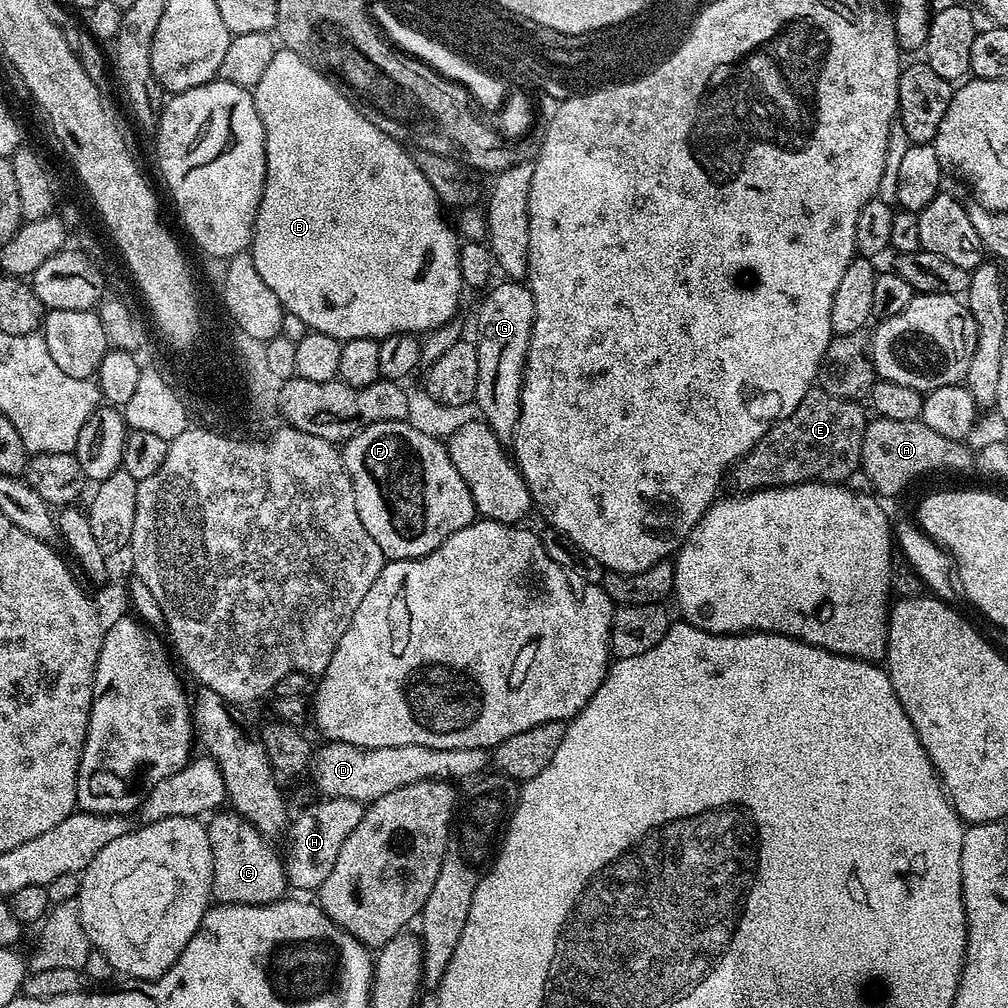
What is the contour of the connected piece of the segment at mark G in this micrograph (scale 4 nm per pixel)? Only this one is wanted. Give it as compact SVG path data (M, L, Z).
M511 278L503 281L505 284L499 282L493 283L491 287L483 293L484 301L480 304L480 309L476 312L476 328L480 331L480 340L475 341L476 353L478 354L478 386L476 387L476 398L474 401L475 407L480 407L479 415L482 417L484 423L492 427L492 433L497 436L502 442L511 441L516 427L518 426L518 418L520 417L520 391L524 385L524 363L528 360L528 347L530 346L530 338L532 337L532 323L536 317L534 310L534 298L532 291L528 289L527 283L517 282Z

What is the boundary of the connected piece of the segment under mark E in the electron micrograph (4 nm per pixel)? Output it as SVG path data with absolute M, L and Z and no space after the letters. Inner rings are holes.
M813 386L789 416L776 421L744 458L736 461L730 472L730 480L732 476L736 487L733 489L746 493L811 480L819 480L821 484L848 482L860 468L862 438L869 422L860 408L863 407L857 401L826 394L826 390Z

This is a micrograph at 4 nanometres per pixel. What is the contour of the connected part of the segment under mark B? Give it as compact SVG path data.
M277 50L270 66L262 73L262 82L254 89L256 109L262 118L264 127L264 149L266 150L266 182L264 197L256 215L256 228L252 231L250 251L254 258L254 266L258 266L258 274L278 294L285 310L298 314L302 322L313 332L330 334L338 341L353 340L354 338L370 338L383 340L399 332L414 332L427 334L433 328L453 323L456 307L460 304L460 271L458 270L458 254L461 241L457 233L444 221L442 205L434 194L434 186L426 182L426 174L418 170L411 151L399 140L390 138L374 122L362 118L353 104L345 98L335 86L327 80L314 66L304 61L303 56L287 50Z

